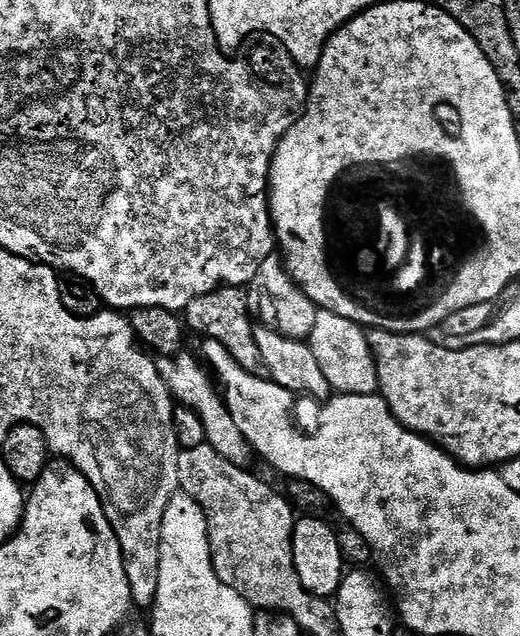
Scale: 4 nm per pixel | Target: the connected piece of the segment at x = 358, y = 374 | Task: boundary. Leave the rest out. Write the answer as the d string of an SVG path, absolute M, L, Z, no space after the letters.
M320 310L317 322L313 324L309 345L332 391L341 394L374 394L379 390L375 358L371 354L364 327L358 326L353 320L345 320L345 316Z

